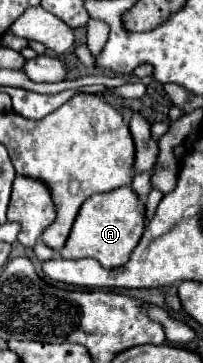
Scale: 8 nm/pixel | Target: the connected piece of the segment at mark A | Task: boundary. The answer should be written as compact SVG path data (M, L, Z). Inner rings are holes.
M130 186L116 188L106 194L94 194L82 204L66 246L60 250L62 258L94 258L104 268L118 268L128 262L132 250L144 232L144 204Z

